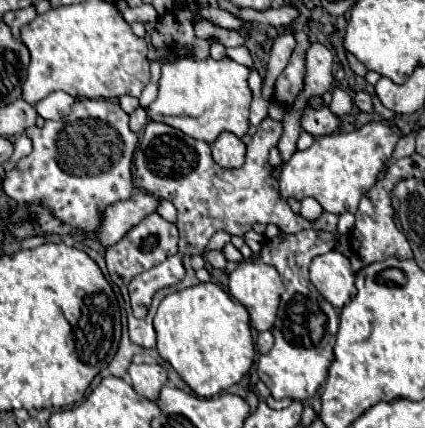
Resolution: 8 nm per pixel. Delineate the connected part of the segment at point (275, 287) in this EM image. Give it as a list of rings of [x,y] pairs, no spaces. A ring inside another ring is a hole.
[[[242,261],[232,273],[230,273],[230,295],[240,301],[248,311],[250,311],[250,323],[252,329],[256,331],[268,331],[274,325],[278,303],[280,303],[280,293],[284,289],[280,273],[262,261]]]

